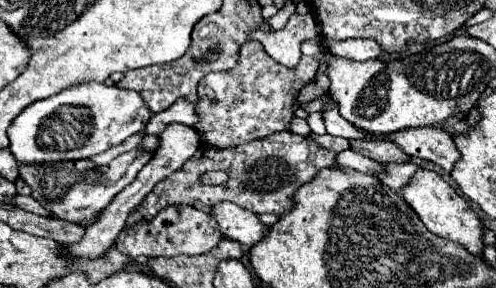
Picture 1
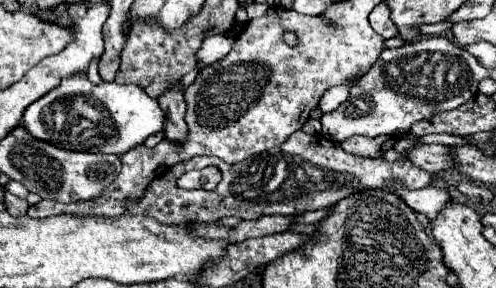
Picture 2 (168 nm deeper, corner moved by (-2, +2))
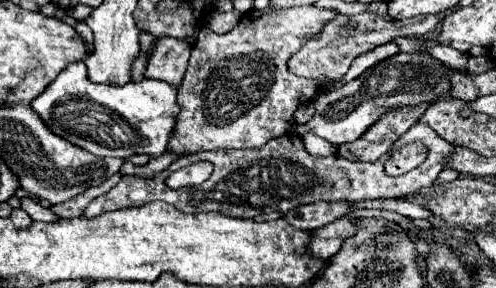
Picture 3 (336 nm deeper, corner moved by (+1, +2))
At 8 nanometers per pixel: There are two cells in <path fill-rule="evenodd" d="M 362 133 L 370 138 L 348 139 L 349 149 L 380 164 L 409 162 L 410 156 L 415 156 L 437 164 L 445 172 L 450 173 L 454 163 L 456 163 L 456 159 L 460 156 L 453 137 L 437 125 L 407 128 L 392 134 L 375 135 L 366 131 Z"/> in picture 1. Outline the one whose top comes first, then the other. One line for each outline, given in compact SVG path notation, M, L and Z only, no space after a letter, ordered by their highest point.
M437 125L407 128L392 134L375 135L366 131L362 133L370 138L392 142L406 155L428 160L447 173L451 172L460 156L453 137Z
M348 139L349 149L381 163L404 163L409 162L411 155L397 148L394 143L381 139Z

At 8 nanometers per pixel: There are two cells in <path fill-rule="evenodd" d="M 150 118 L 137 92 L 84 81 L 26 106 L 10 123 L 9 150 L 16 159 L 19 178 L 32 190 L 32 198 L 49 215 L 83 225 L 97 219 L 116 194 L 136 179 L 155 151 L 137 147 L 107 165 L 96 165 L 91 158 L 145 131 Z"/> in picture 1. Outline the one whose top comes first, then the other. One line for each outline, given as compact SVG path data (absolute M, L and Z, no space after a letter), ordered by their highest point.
M84 81L26 106L10 123L9 150L17 165L91 159L145 131L150 118L151 113L137 92L117 88L117 85Z
M139 147L129 150L107 165L96 165L92 159L55 162L45 165L18 165L19 178L32 190L36 200L49 215L67 222L80 224L93 222L110 205L116 194L129 186L136 176L151 162L155 151Z

